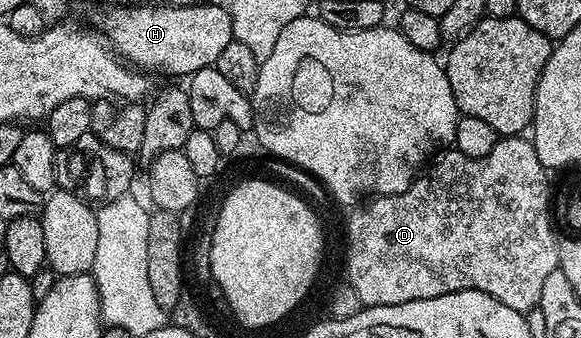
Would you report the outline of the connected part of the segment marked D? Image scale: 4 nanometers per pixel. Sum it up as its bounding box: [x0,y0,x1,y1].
[345,136,559,312]

